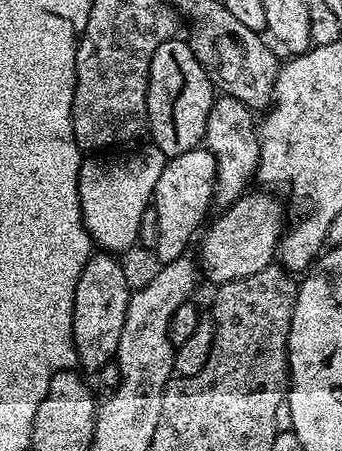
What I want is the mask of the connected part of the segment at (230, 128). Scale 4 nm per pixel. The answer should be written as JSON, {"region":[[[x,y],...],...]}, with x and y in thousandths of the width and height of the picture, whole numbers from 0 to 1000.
{"region":[[[635,213],[620,226],[620,244],[602,273],[594,319],[617,335],[632,355],[632,417],[626,421],[626,446],[635,457],[664,459],[687,450],[728,417],[725,399],[734,404],[749,388],[749,375],[760,366],[760,297],[751,271],[743,266],[740,244],[725,242],[696,220],[681,215]]]}

